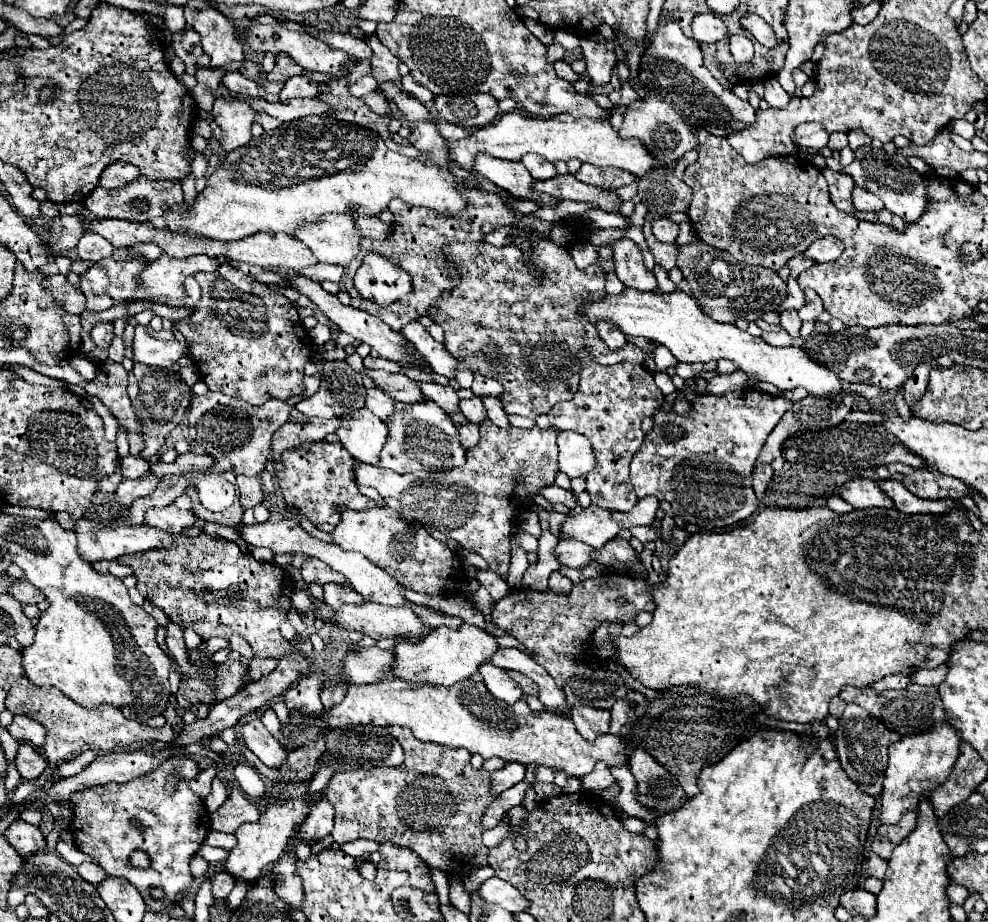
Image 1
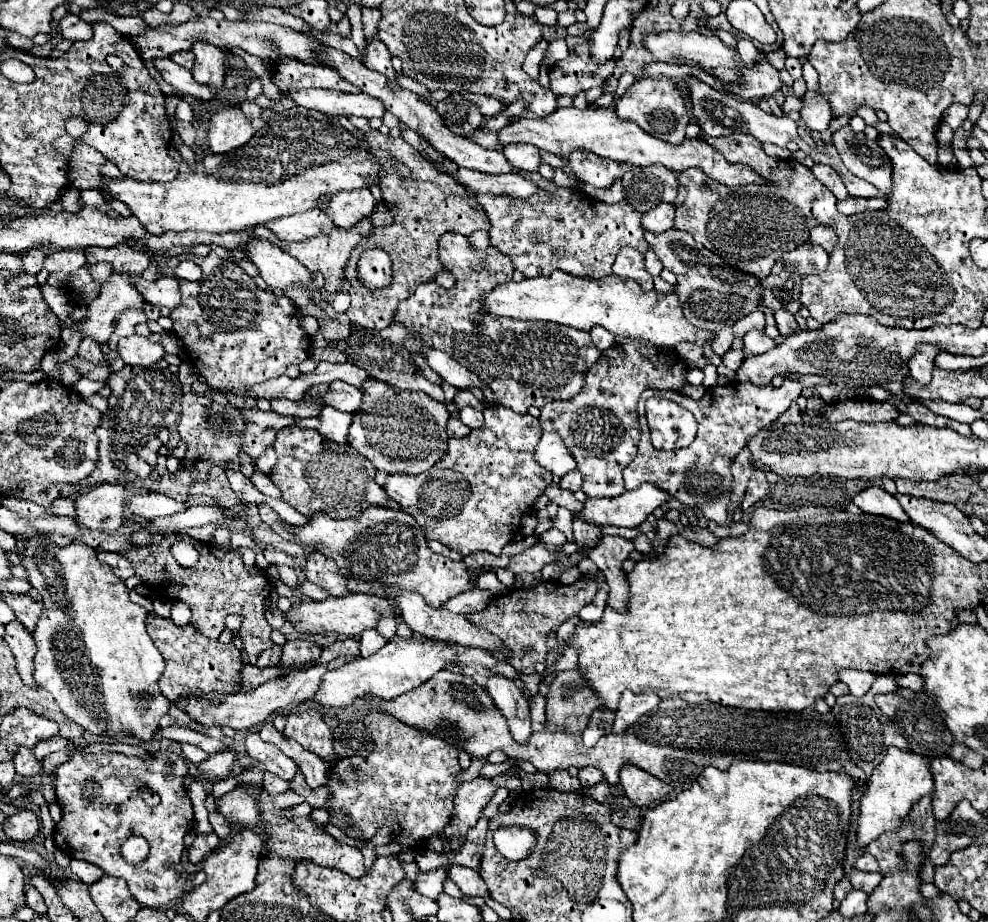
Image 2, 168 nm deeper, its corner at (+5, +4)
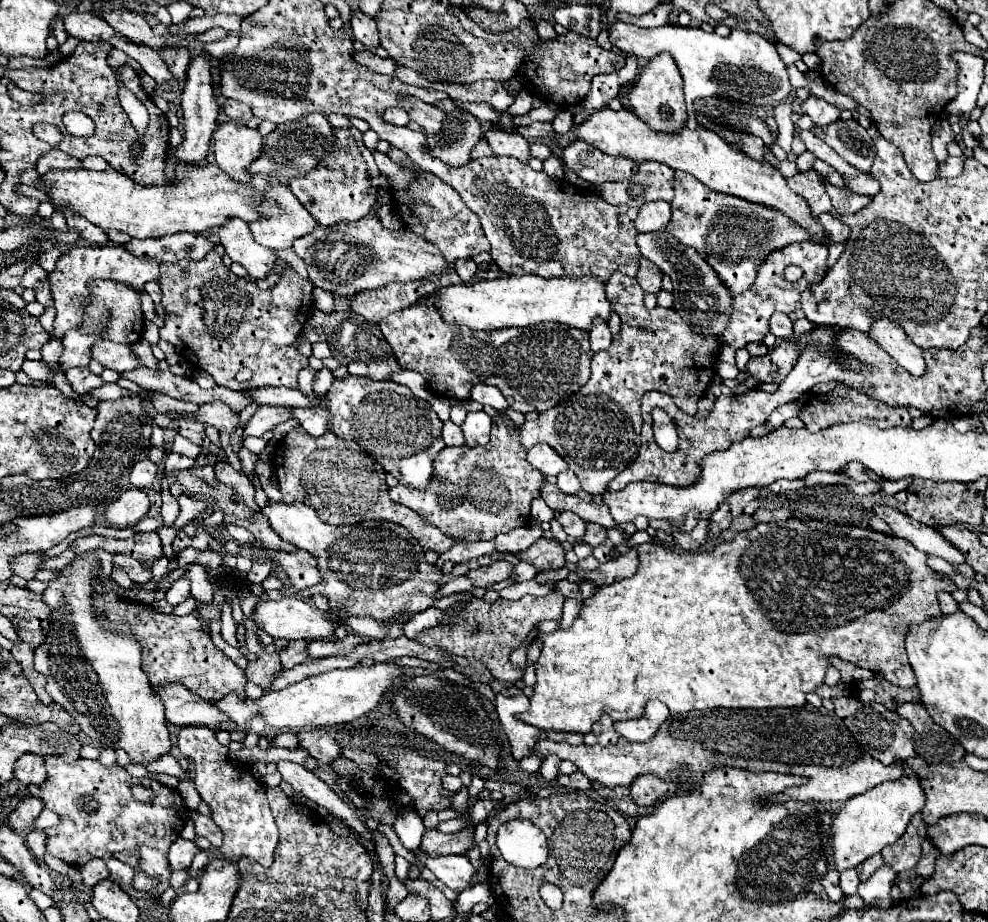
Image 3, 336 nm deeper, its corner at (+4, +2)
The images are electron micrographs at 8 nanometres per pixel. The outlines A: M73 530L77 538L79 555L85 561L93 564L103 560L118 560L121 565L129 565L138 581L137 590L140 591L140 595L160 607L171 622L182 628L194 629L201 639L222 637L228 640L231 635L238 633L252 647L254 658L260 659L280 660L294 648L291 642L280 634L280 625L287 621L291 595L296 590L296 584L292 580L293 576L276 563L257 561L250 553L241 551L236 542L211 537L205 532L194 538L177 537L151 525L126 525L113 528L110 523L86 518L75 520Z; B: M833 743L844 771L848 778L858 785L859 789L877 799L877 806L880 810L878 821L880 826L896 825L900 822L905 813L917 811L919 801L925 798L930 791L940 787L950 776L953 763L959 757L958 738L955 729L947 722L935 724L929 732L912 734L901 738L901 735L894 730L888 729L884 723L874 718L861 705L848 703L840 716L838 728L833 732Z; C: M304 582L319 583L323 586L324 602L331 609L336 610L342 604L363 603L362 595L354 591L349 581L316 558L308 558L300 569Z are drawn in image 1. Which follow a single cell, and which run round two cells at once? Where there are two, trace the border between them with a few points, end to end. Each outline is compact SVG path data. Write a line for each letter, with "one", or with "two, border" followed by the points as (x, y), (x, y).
A: two, border (178, 537), (166, 548), (126, 553), (117, 559)
B: two, border (900, 737), (887, 748), (887, 765), (877, 800)
C: two, border (348, 584), (326, 582), (322, 585)

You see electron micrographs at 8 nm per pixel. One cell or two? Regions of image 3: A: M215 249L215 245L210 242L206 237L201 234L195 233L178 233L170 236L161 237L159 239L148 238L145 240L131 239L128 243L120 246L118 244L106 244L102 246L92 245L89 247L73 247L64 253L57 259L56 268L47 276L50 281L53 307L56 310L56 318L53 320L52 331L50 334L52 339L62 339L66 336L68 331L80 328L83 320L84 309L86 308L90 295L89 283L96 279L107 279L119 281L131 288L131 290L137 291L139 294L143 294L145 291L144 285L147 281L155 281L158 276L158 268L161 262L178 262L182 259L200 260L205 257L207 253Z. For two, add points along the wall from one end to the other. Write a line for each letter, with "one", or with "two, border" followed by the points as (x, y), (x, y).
A: two, border (122, 246), (138, 257), (151, 258), (160, 262)

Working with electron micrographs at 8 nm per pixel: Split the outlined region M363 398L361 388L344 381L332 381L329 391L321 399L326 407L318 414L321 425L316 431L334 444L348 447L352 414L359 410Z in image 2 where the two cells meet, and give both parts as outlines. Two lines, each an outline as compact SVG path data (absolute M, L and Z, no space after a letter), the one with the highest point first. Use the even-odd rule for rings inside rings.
M332 381L329 391L321 400L325 406L331 406L341 412L353 414L359 410L363 398L364 394L361 388L344 381Z
M326 406L324 409L321 409L318 417L321 420L321 425L316 431L322 437L326 437L329 441L334 441L334 444L342 447L349 446L348 432L351 426L352 413L341 412L339 409Z

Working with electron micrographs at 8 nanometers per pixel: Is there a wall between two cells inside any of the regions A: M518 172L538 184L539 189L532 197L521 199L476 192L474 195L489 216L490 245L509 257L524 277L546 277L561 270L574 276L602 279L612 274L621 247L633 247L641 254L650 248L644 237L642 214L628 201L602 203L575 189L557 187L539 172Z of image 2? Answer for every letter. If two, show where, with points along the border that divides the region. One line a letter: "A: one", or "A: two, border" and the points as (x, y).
A: one

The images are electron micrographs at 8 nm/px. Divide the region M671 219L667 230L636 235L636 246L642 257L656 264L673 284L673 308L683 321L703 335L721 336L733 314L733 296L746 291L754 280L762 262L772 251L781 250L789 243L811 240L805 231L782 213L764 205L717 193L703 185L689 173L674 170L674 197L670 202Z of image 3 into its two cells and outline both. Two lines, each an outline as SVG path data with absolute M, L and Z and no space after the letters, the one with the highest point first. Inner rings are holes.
M674 170L674 197L670 205L669 235L700 253L732 296L754 283L762 262L772 251L789 243L811 240L808 231L788 216L764 205L712 191L693 175L679 170Z
M668 230L638 232L636 246L642 257L649 259L663 274L670 277L673 284L673 308L683 321L696 333L720 337L724 327L730 323L730 315L733 314L733 296L700 253L693 247L680 243L674 236L669 235Z

